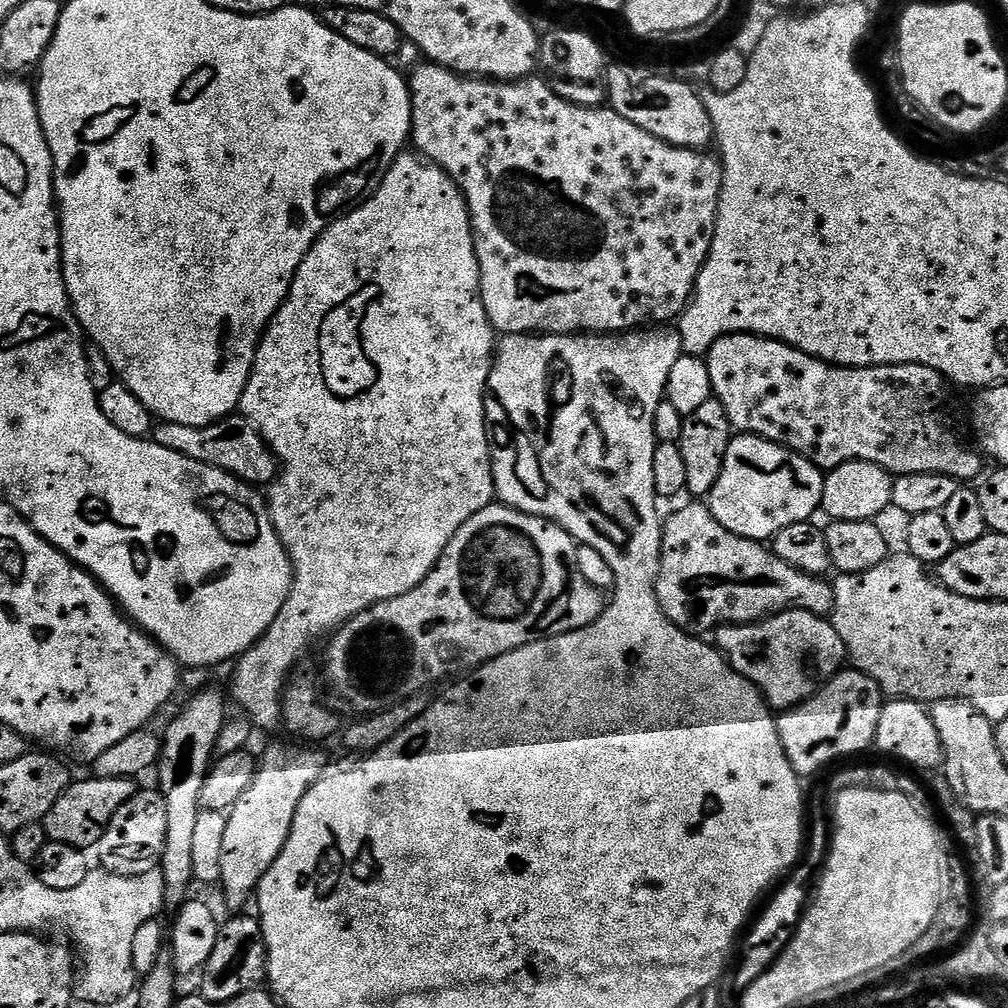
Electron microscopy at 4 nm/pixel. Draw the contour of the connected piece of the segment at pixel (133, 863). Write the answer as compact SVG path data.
M141 787L110 818L102 838L94 849L95 855L100 855L99 867L106 872L119 876L141 876L150 870L159 868L160 859L166 850L166 798L155 787Z

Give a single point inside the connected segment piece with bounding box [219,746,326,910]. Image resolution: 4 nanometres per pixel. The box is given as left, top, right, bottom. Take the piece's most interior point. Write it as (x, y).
(257, 827)

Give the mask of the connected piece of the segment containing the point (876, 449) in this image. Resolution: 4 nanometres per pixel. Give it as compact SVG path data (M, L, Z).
M731 332L718 338L718 342L710 346L706 359L713 397L722 402L737 433L772 440L799 456L805 456L821 470L861 460L882 466L893 477L942 474L958 482L972 482L976 475L979 477L985 471L981 453L975 447L967 448L960 441L959 434L948 425L950 384L941 372L930 366L883 364L869 368L841 368L780 340L753 336L750 332Z

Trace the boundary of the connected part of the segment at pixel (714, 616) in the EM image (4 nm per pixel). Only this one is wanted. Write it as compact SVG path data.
M688 502L672 517L663 521L664 537L660 551L660 569L656 579L656 597L670 622L689 634L711 633L726 624L755 624L780 612L802 610L815 616L831 617L834 587L827 579L807 576L782 562L771 547L747 540L722 527L708 509L707 503Z

